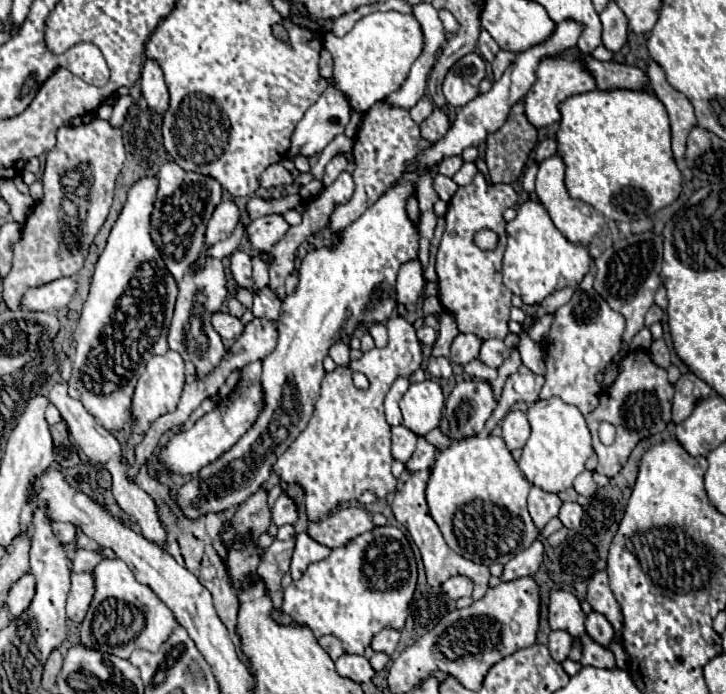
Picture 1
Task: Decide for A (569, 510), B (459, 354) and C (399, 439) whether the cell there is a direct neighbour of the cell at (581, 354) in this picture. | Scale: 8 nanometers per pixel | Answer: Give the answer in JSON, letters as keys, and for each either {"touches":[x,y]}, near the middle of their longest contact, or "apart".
{"A":"apart","B":"apart","C":"apart"}

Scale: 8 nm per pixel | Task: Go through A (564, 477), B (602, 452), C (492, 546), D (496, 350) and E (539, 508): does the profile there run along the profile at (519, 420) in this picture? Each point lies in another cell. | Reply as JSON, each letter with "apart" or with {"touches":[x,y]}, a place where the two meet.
{"A":{"touches":[529,430]},"B":"apart","C":{"touches":[505,443]},"D":"apart","E":"apart"}

